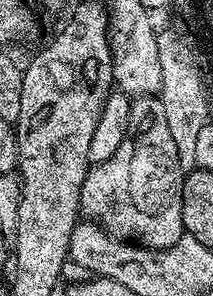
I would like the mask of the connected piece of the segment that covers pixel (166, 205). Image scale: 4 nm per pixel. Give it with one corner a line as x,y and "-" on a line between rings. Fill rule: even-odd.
160,95
134,96
129,101
129,125
125,131
123,142
119,142
119,150
115,150
115,154
111,154
111,158
107,158
102,164
92,165
87,174
87,178
83,182
83,186
81,187
82,213
84,213
92,223
104,228
110,236
114,236
117,240
124,240
142,248
152,248
154,250
170,248
171,246
175,246
175,242
179,242
181,236
186,235
182,217
185,175
186,172
179,166
179,150
175,150
175,137
171,135
171,129
167,127
167,110
163,110
163,102
161,101

